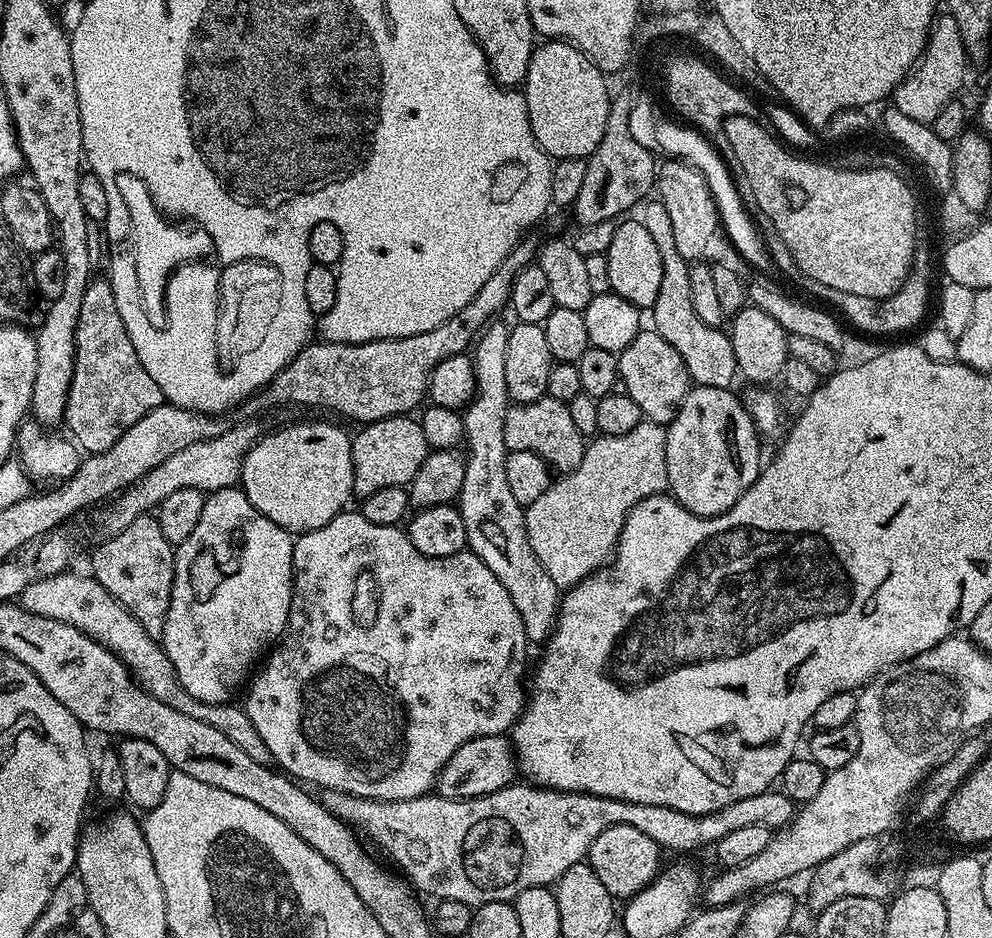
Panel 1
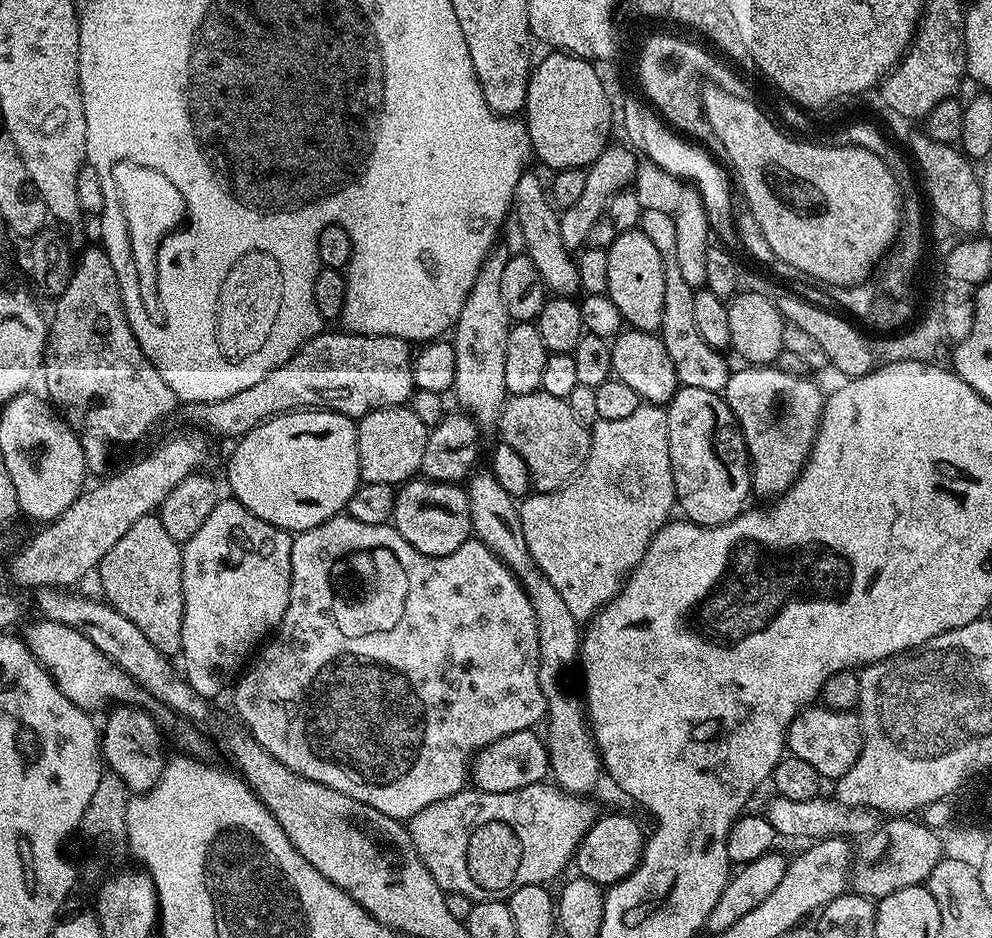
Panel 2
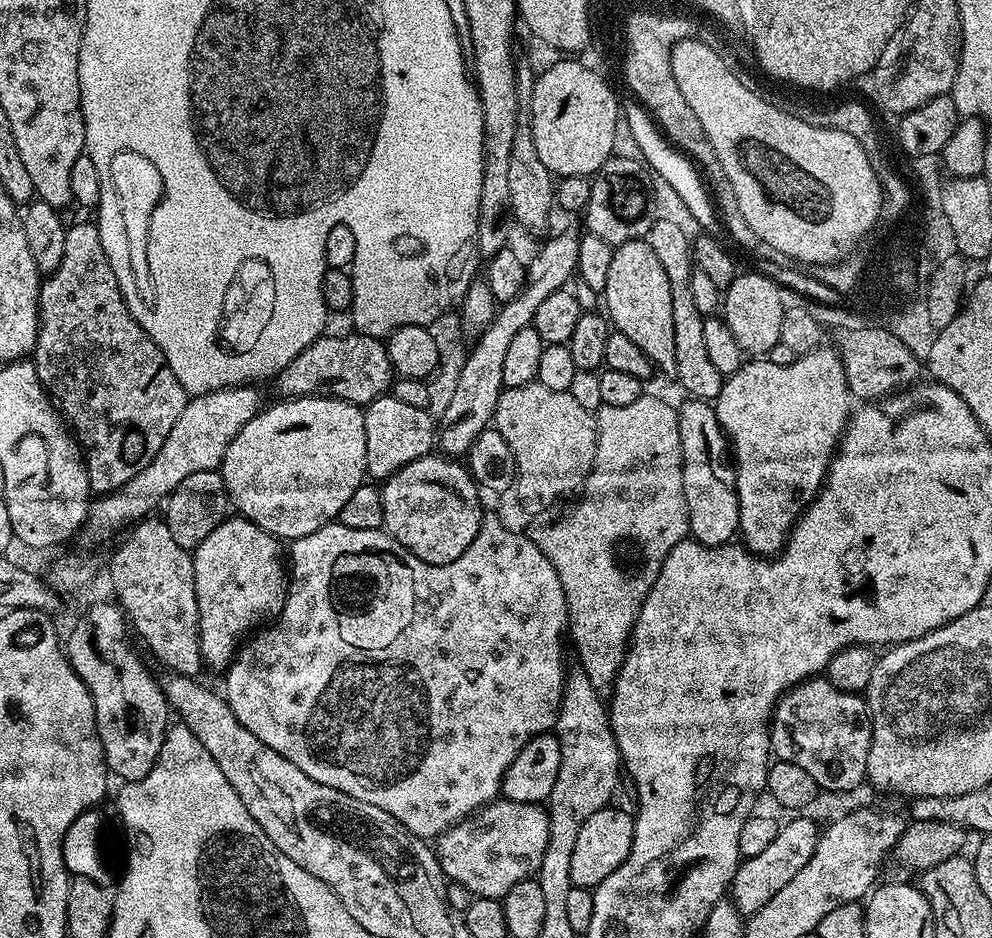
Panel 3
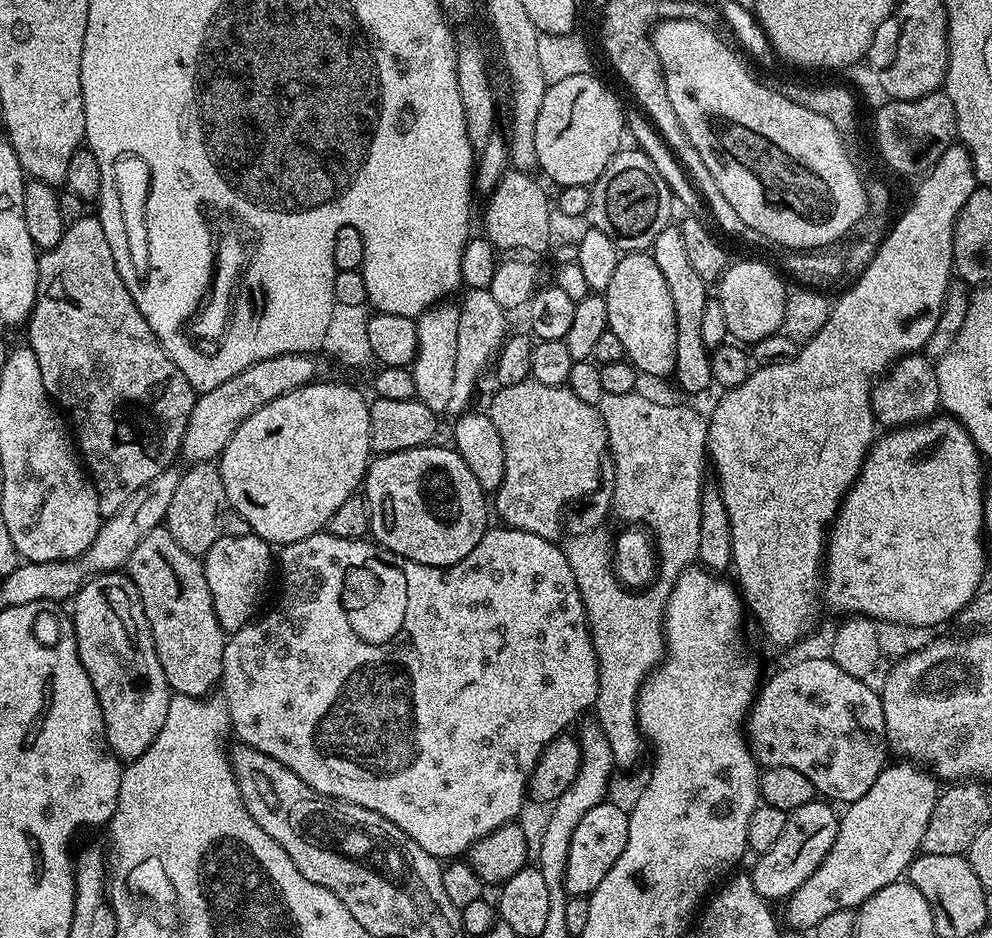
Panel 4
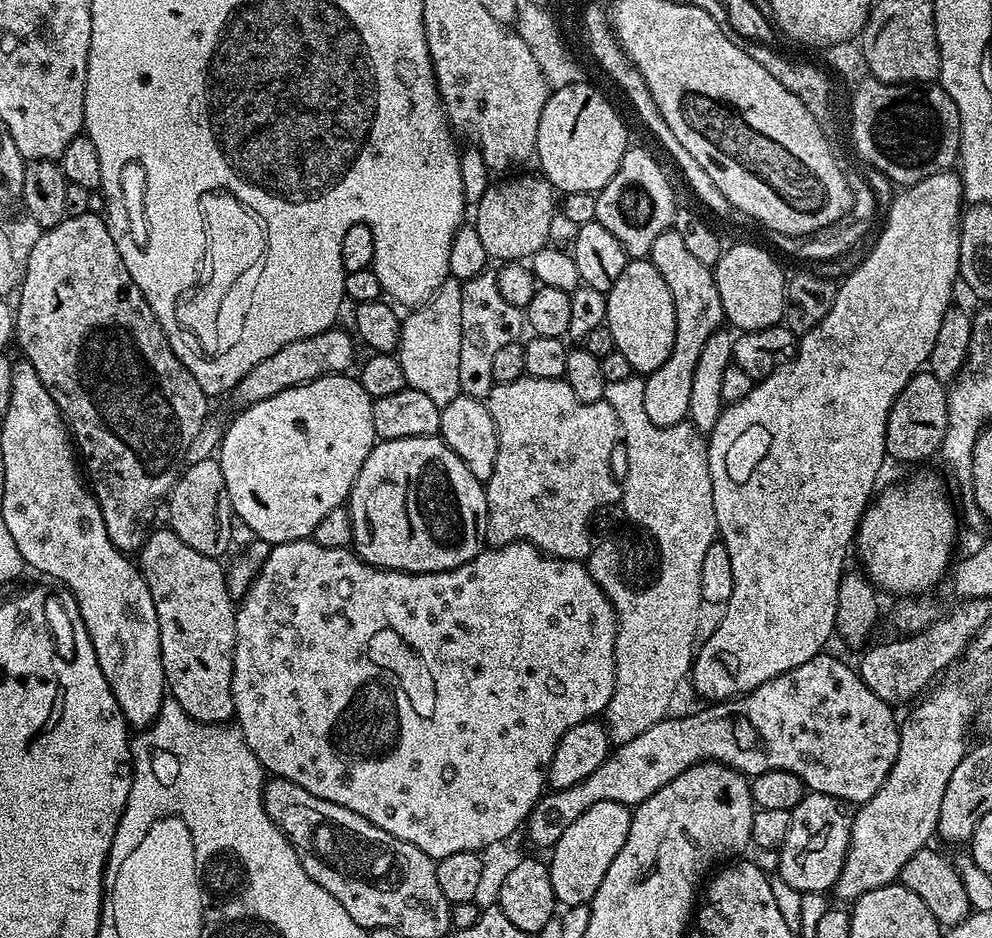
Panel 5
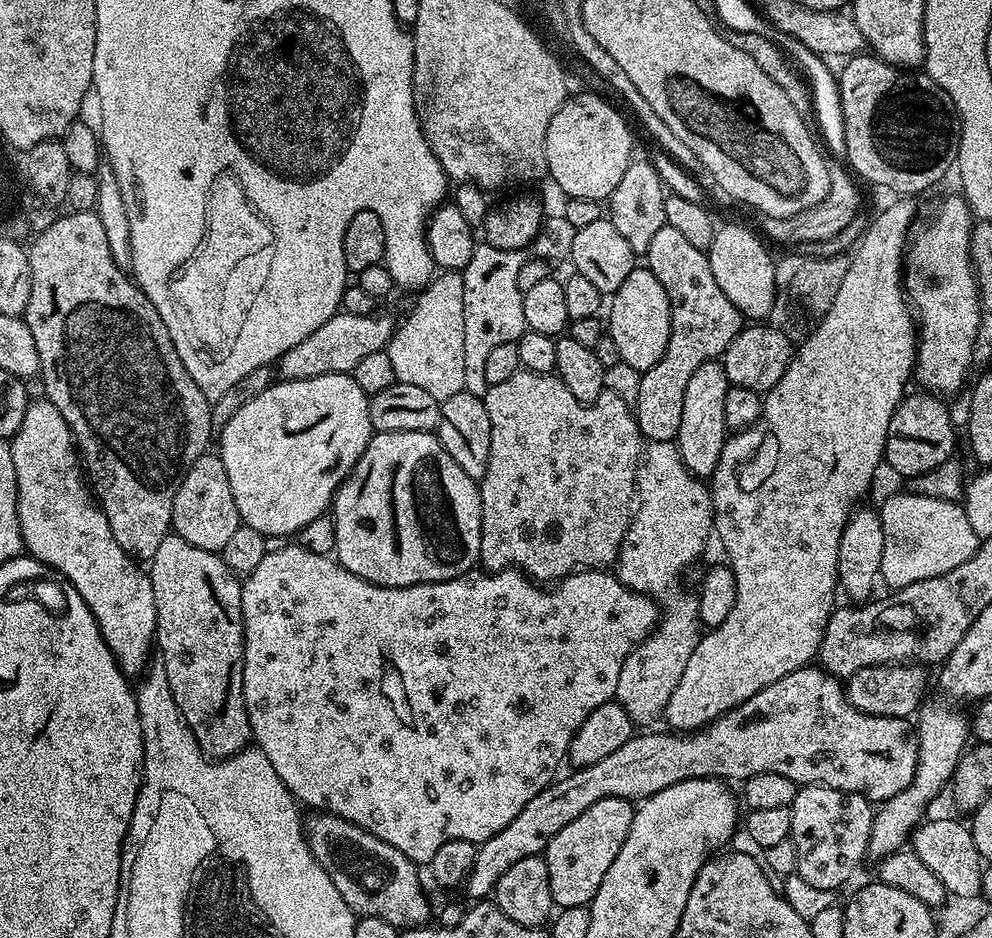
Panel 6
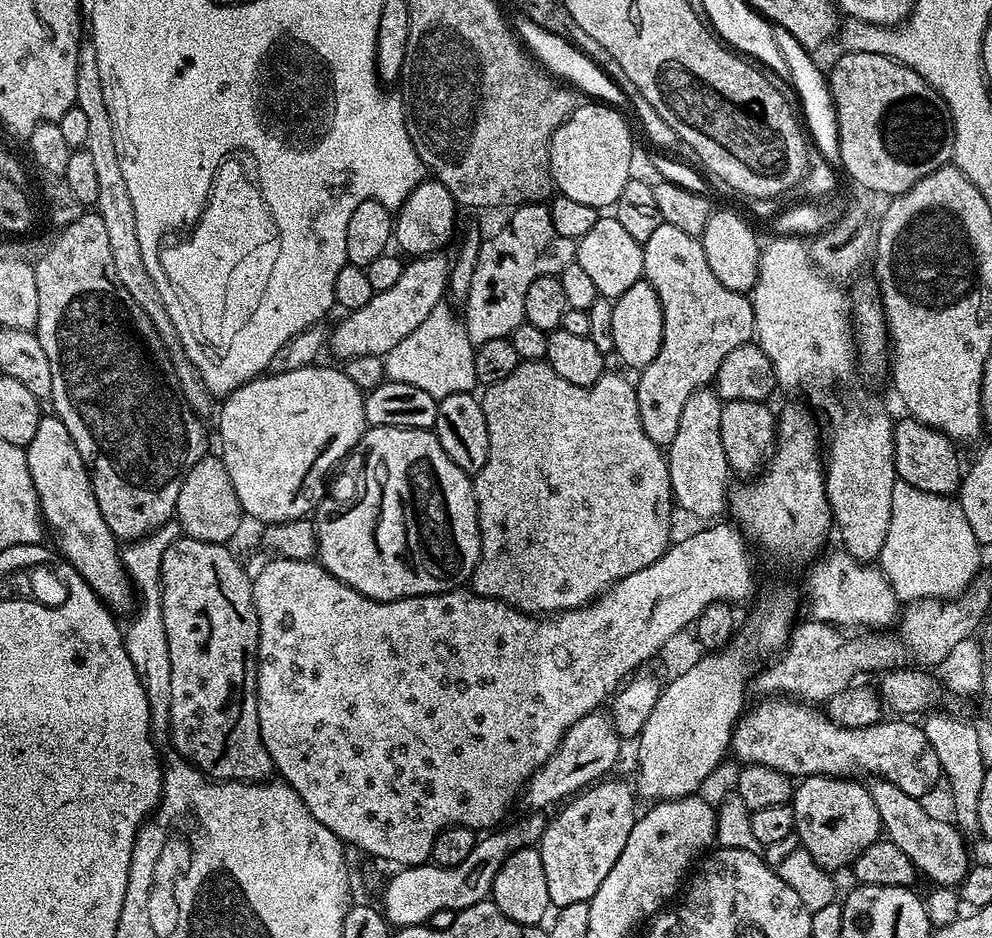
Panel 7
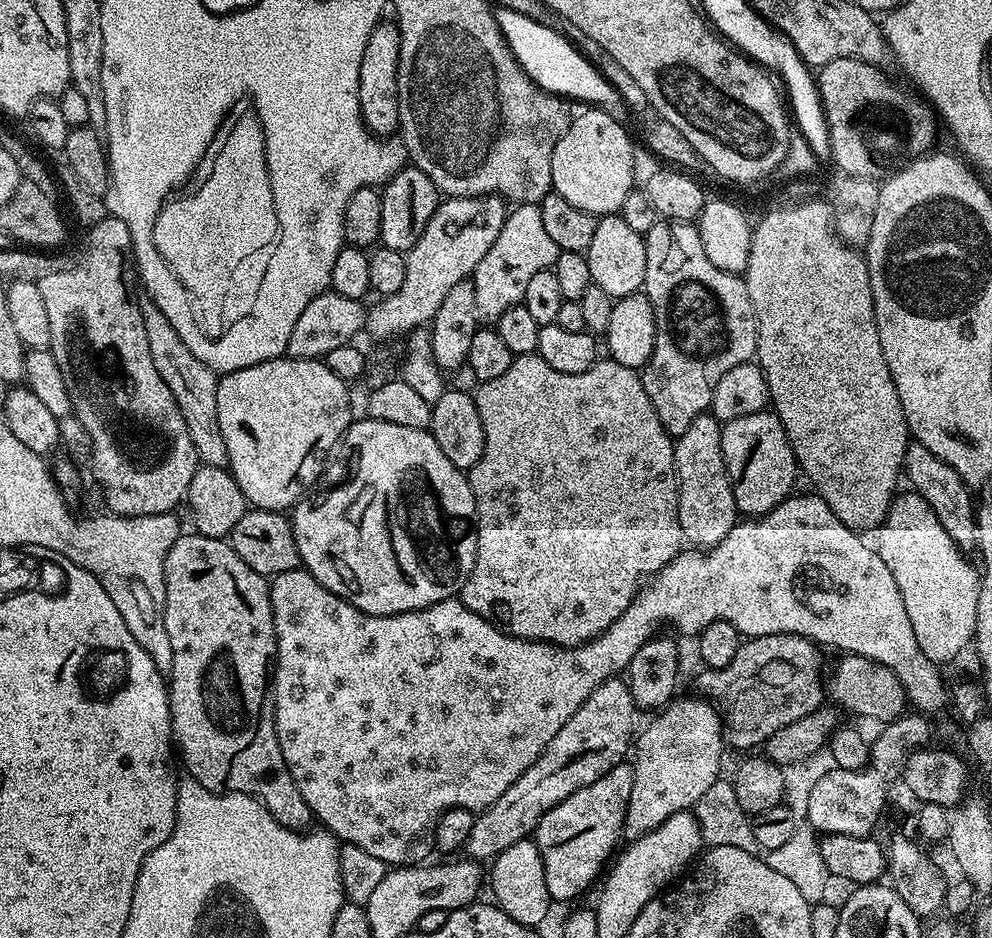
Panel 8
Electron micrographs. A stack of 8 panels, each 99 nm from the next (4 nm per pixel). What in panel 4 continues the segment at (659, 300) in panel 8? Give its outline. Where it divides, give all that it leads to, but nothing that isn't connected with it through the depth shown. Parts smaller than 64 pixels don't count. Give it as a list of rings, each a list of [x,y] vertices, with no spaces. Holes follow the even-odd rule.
[[[669,226],[654,238],[650,255],[658,262],[666,286],[670,286],[670,298],[674,298],[674,318],[676,319],[676,371],[674,380],[680,383],[684,392],[700,392],[712,384],[710,370],[710,349],[702,342],[702,314],[706,311],[706,302],[710,299],[709,285],[698,278],[696,271],[686,258],[686,249],[682,242],[679,227]]]

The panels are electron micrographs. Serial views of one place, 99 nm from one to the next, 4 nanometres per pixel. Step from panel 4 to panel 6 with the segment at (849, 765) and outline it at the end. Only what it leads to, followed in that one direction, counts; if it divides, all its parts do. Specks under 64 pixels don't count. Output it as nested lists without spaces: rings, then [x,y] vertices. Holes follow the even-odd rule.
[[[809,666],[807,668],[799,668],[790,674],[786,674],[786,678],[778,678],[778,682],[774,682],[770,686],[766,686],[758,694],[754,694],[754,698],[750,698],[746,702],[742,702],[736,708],[731,708],[724,715],[719,716],[717,720],[713,720],[711,724],[706,724],[702,728],[695,730],[663,730],[664,732],[652,732],[656,730],[648,730],[645,736],[633,734],[624,745],[618,746],[618,750],[614,750],[614,754],[610,754],[606,758],[602,758],[602,762],[594,762],[594,766],[586,766],[585,768],[577,768],[569,771],[569,776],[561,775],[559,778],[552,781],[543,788],[538,794],[534,794],[534,798],[530,798],[530,802],[526,802],[526,806],[522,806],[522,814],[518,814],[518,818],[514,818],[514,822],[510,822],[510,826],[506,826],[502,830],[498,830],[498,834],[494,834],[494,838],[485,840],[479,845],[474,858],[474,870],[466,881],[466,889],[472,898],[488,898],[493,895],[497,882],[502,878],[502,874],[506,874],[506,870],[510,870],[510,866],[514,866],[514,862],[522,862],[522,858],[530,858],[531,856],[539,856],[548,848],[548,842],[554,834],[558,834],[558,830],[570,826],[570,822],[574,822],[574,818],[578,818],[578,814],[582,814],[582,810],[590,810],[590,806],[594,806],[594,802],[602,802],[602,798],[622,798],[633,802],[643,802],[649,796],[658,794],[662,790],[666,790],[670,786],[674,786],[683,780],[698,780],[701,778],[719,778],[725,782],[743,782],[749,780],[754,774],[762,774],[763,772],[773,772],[774,774],[783,774],[786,778],[790,778],[798,786],[807,786],[809,784],[821,784],[827,788],[834,790],[842,790],[843,792],[853,792],[859,796],[865,796],[870,802],[883,802],[894,798],[894,794],[902,794],[902,790],[906,790],[906,786],[910,786],[910,782],[916,773],[916,759],[918,758],[918,745],[916,745],[916,733],[913,725],[907,719],[902,717],[882,717],[874,714],[863,713],[849,702],[845,692],[845,685],[841,683],[837,677],[831,676],[829,672],[825,672],[819,666]]]

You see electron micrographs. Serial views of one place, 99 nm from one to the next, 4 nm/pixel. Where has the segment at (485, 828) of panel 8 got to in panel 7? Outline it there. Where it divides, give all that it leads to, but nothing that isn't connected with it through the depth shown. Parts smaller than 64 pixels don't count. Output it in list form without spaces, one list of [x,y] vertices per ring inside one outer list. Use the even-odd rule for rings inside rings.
[[[597,710],[578,718],[562,738],[558,750],[547,762],[529,778],[522,792],[522,800],[529,804],[529,809],[544,810],[551,804],[559,805],[569,798],[585,791],[589,786],[605,779],[620,756],[622,737],[614,730],[611,715]]]

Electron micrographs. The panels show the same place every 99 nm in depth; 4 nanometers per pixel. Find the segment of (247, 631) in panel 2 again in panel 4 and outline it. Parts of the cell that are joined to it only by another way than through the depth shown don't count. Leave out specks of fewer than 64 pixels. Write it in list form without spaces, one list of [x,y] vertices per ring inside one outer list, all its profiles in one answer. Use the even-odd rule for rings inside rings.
[[[225,534],[210,546],[202,558],[206,586],[210,586],[210,598],[214,602],[214,614],[224,627],[225,633],[237,632],[242,626],[251,624],[257,615],[256,607],[268,588],[268,579],[274,576],[274,548],[261,536]]]

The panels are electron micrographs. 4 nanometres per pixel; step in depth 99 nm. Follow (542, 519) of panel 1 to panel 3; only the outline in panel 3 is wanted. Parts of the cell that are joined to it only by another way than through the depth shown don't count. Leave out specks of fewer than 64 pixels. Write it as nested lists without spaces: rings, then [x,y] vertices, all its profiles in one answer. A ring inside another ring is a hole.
[[[645,394],[638,398],[638,402],[627,406],[603,406],[600,411],[595,413],[598,431],[596,433],[596,457],[594,458],[594,466],[587,480],[584,481],[582,495],[584,500],[580,500],[561,520],[556,520],[553,524],[544,524],[537,532],[534,532],[534,539],[538,550],[542,550],[542,554],[546,556],[550,562],[550,566],[554,566],[554,570],[558,570],[558,582],[562,582],[562,590],[566,594],[566,606],[568,607],[568,632],[570,633],[570,644],[576,647],[576,656],[580,659],[578,664],[579,671],[586,674],[586,678],[590,678],[590,686],[594,686],[594,690],[598,690],[601,694],[611,693],[612,685],[616,683],[616,676],[620,672],[620,667],[624,661],[624,656],[628,652],[628,642],[632,639],[632,628],[636,625],[638,614],[642,610],[644,600],[648,596],[648,592],[652,589],[652,583],[656,580],[656,575],[660,572],[662,562],[670,554],[670,550],[674,550],[674,546],[678,546],[678,542],[682,542],[689,535],[688,530],[688,511],[686,510],[686,490],[682,484],[682,438],[678,430],[678,422],[680,421],[679,411],[675,407],[671,408],[664,400],[659,400],[656,396]],[[633,539],[641,544],[641,551],[644,551],[645,567],[642,569],[640,576],[627,577],[616,568],[614,563],[614,550],[619,545],[628,545]]]

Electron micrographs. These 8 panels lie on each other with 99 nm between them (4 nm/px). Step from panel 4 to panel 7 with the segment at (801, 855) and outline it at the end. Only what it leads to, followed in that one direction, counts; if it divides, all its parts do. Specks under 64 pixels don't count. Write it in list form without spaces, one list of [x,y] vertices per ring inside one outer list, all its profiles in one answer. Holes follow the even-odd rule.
[[[806,776],[795,785],[792,799],[792,813],[796,823],[795,835],[800,836],[802,848],[809,852],[810,857],[818,866],[827,870],[834,868],[847,869],[874,841],[881,839],[882,825],[874,799],[868,793],[863,783],[855,784],[855,779],[841,778],[839,776]]]

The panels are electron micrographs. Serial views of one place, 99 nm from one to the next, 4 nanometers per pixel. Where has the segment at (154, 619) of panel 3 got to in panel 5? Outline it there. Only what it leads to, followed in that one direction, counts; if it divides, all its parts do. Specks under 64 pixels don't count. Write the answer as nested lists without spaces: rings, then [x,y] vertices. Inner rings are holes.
[[[161,526],[157,532],[149,531],[145,535],[144,545],[140,547],[138,553],[138,567],[144,575],[146,586],[150,590],[150,598],[154,598],[154,610],[158,614],[160,657],[162,658],[162,666],[164,667],[164,682],[167,691],[170,693],[171,699],[177,700],[182,706],[182,710],[186,710],[186,714],[190,714],[190,718],[194,718],[203,724],[227,724],[236,715],[236,707],[234,706],[234,698],[232,697],[232,671],[234,670],[237,605],[234,603],[234,597],[228,593],[228,579],[222,564],[220,568],[220,563],[221,561],[215,556],[203,556],[202,554],[198,554],[198,550],[190,550],[190,546],[186,546],[186,542],[182,542],[182,538],[178,538],[178,534],[174,534],[172,529],[167,526]]]

